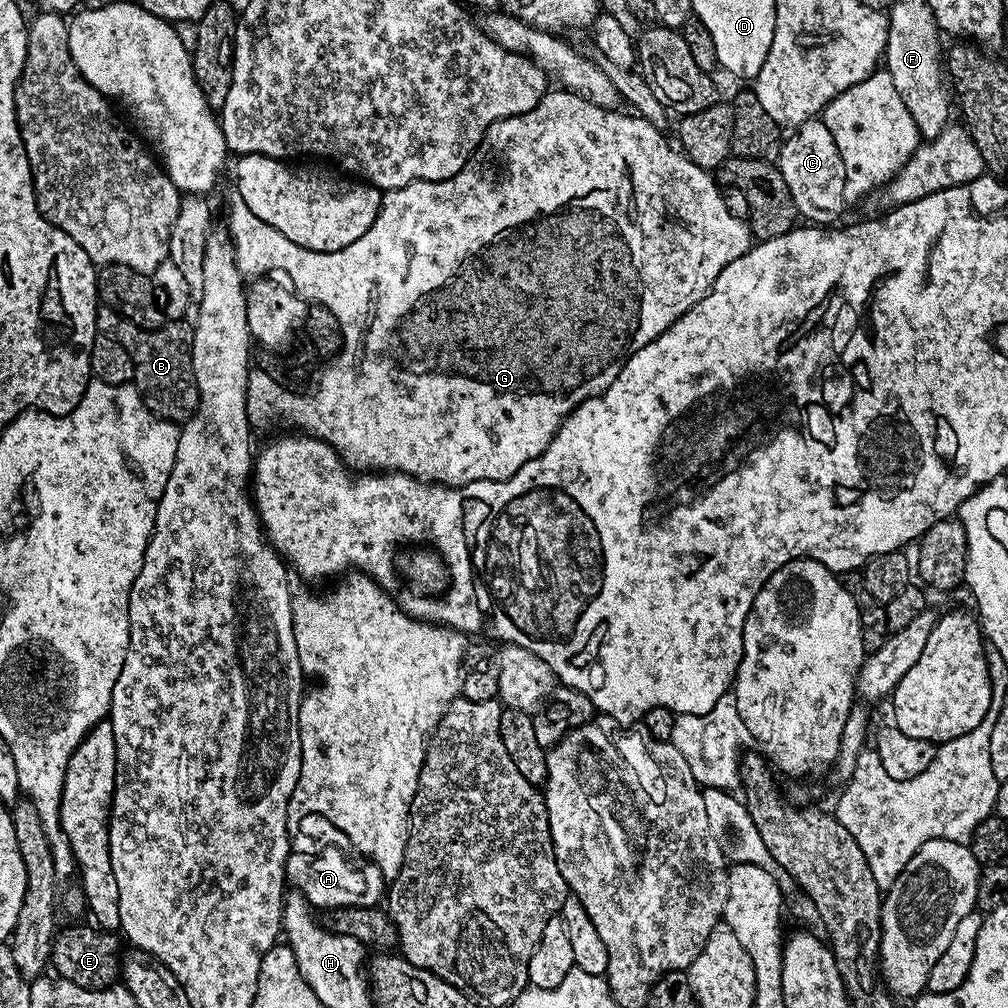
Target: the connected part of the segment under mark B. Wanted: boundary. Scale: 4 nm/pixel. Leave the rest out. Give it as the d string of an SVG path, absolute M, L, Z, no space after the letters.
M100 306L94 312L94 328L99 335L114 338L114 342L122 342L122 346L126 346L126 354L130 354L134 362L135 387L139 388L149 401L157 400L162 407L168 408L162 412L163 419L183 422L191 418L200 401L192 361L194 334L191 323L168 320L159 328L145 330L124 316L119 316L114 309Z

